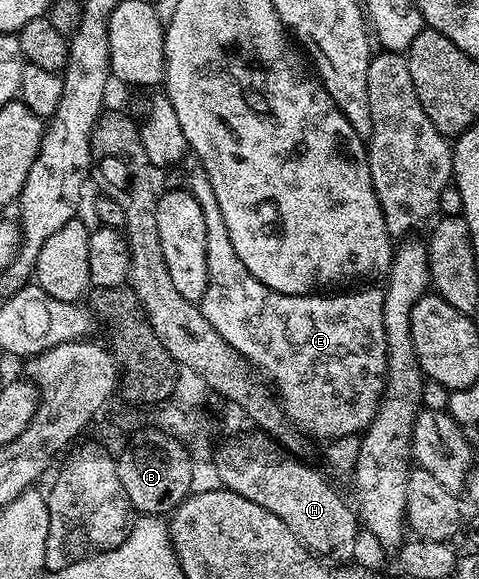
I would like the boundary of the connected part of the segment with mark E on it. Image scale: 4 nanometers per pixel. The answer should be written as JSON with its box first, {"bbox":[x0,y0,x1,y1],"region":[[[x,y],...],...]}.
{"bbox":[188,170,388,442],"region":[[[196,170],[188,184],[192,197],[198,206],[202,206],[202,218],[206,222],[208,285],[206,294],[198,301],[200,313],[206,322],[210,322],[210,326],[214,326],[214,330],[218,330],[225,342],[235,352],[239,352],[249,365],[257,364],[276,383],[275,391],[280,406],[299,431],[323,442],[363,433],[374,418],[380,397],[384,395],[384,380],[388,370],[386,326],[382,322],[383,291],[379,287],[372,288],[376,286],[364,286],[343,294],[287,296],[270,290],[258,282],[258,278],[254,278],[254,274],[242,266],[242,258],[234,254],[230,234],[226,231],[226,221],[222,219],[222,210],[218,210],[218,198],[214,198],[214,186],[210,186],[207,174],[203,170]]]}

